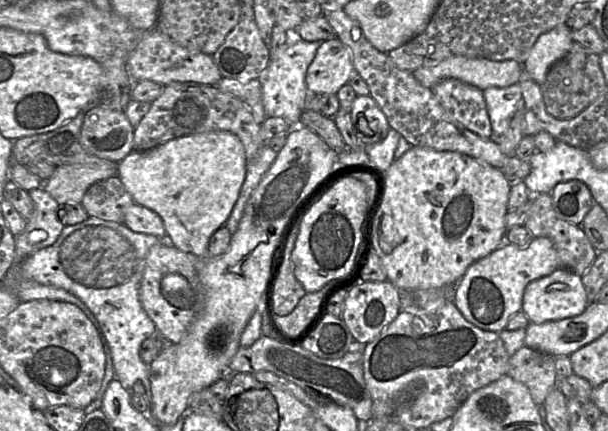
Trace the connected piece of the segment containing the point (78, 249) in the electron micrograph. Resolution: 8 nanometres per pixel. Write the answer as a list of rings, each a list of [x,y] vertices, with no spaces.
[[[88,217],[75,225],[65,225],[54,244],[38,250],[20,265],[20,280],[64,289],[90,309],[109,345],[115,378],[128,391],[136,381],[141,381],[149,402],[149,366],[142,361],[139,351],[142,342],[158,332],[142,307],[139,288],[148,252],[161,241],[154,235],[134,232],[123,223]]]

